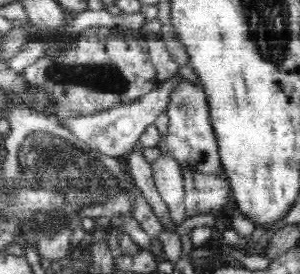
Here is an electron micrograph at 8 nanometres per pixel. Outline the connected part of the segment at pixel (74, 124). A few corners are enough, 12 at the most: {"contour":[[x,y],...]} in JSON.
{"contour":[[180,74],[137,102],[60,120],[90,148],[130,154],[165,112]]}

